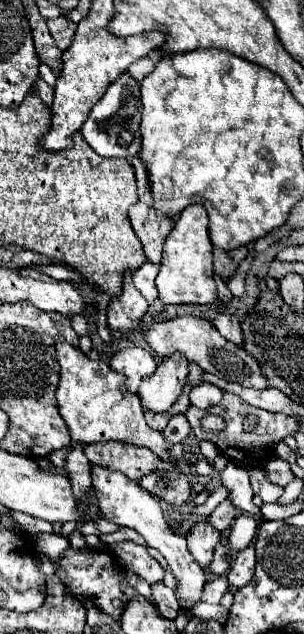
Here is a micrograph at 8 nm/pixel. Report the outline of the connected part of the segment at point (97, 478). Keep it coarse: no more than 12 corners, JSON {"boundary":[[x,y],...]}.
{"boundary":[[93,465],[103,519],[141,533],[165,557],[189,611],[207,575],[161,503],[139,483]]}

